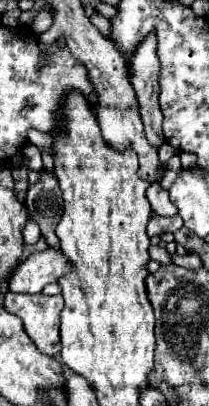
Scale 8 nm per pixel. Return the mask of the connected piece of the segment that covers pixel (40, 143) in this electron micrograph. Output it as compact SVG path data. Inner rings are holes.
M31 129L31 131L29 131L29 141L31 141L35 147L39 147L41 151L53 155L53 145L51 145L51 143L53 143L53 137L51 137L51 135L39 133L39 131Z

